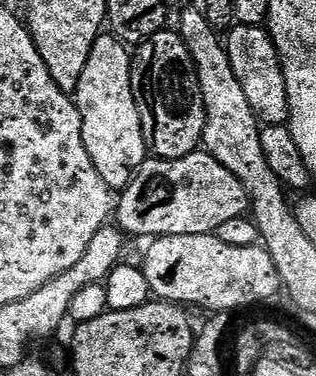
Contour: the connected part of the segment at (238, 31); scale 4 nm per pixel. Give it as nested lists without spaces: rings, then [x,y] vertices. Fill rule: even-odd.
[[[234,25],[224,39],[225,51],[229,54],[235,77],[255,112],[262,127],[284,126],[289,121],[289,101],[287,100],[287,80],[281,66],[281,53],[275,48],[273,37],[265,26]],[[229,35],[229,38],[228,38]]]

